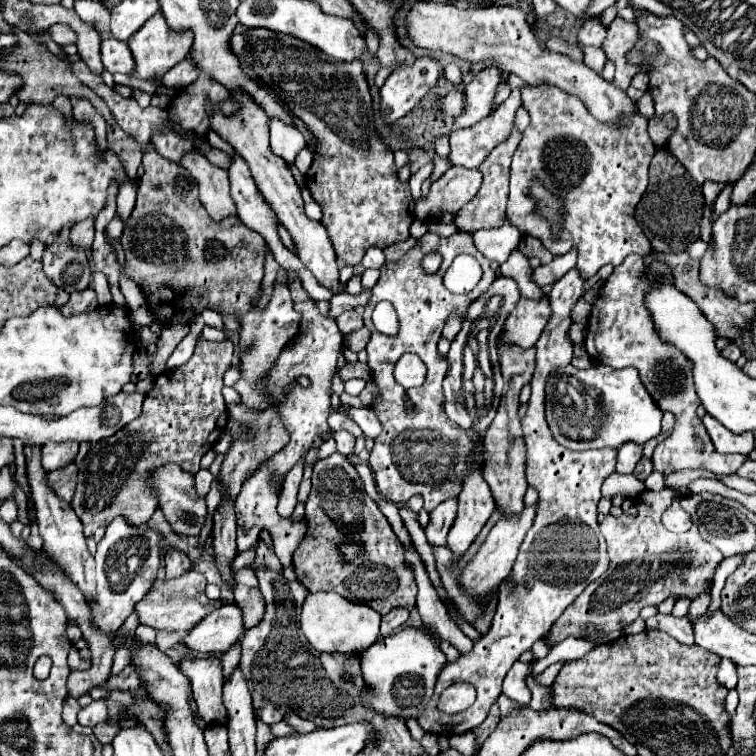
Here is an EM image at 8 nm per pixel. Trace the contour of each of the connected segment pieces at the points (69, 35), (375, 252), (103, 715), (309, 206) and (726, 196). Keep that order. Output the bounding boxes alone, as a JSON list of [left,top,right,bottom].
[[50,24,76,46],[360,246,386,268],[78,698,108,728],[302,186,322,220],[714,184,732,218]]

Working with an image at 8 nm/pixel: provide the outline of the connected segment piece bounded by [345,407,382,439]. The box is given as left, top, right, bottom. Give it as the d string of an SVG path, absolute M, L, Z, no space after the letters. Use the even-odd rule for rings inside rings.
M365 407L351 408L350 410L346 410L345 413L372 439L375 439L381 433L381 423L372 409Z

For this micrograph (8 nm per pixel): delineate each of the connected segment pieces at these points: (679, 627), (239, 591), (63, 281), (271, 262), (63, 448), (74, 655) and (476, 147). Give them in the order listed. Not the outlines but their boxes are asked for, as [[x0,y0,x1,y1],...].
[[646,614,694,644],[232,568,264,628],[42,238,92,292],[262,248,280,288],[42,440,80,472],[68,645,90,670],[450,90,520,168]]

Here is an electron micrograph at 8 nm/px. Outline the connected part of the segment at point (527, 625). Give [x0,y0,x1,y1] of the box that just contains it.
[418,268,616,734]

